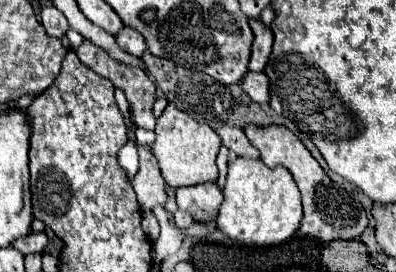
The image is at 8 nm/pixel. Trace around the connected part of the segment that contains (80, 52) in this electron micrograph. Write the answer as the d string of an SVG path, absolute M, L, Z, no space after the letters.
M83 40L81 45L76 48L75 53L79 60L91 68L93 72L97 72L99 76L107 78L113 82L115 88L121 88L129 100L129 106L131 106L131 112L133 112L133 118L135 118L135 124L139 128L145 128L145 130L155 130L155 116L153 116L153 104L155 104L155 84L151 82L151 78L147 76L145 70L137 68L137 66L131 66L131 64L125 64L125 62L119 62L115 58L109 56L109 52L105 52L101 46L89 42L89 40Z

